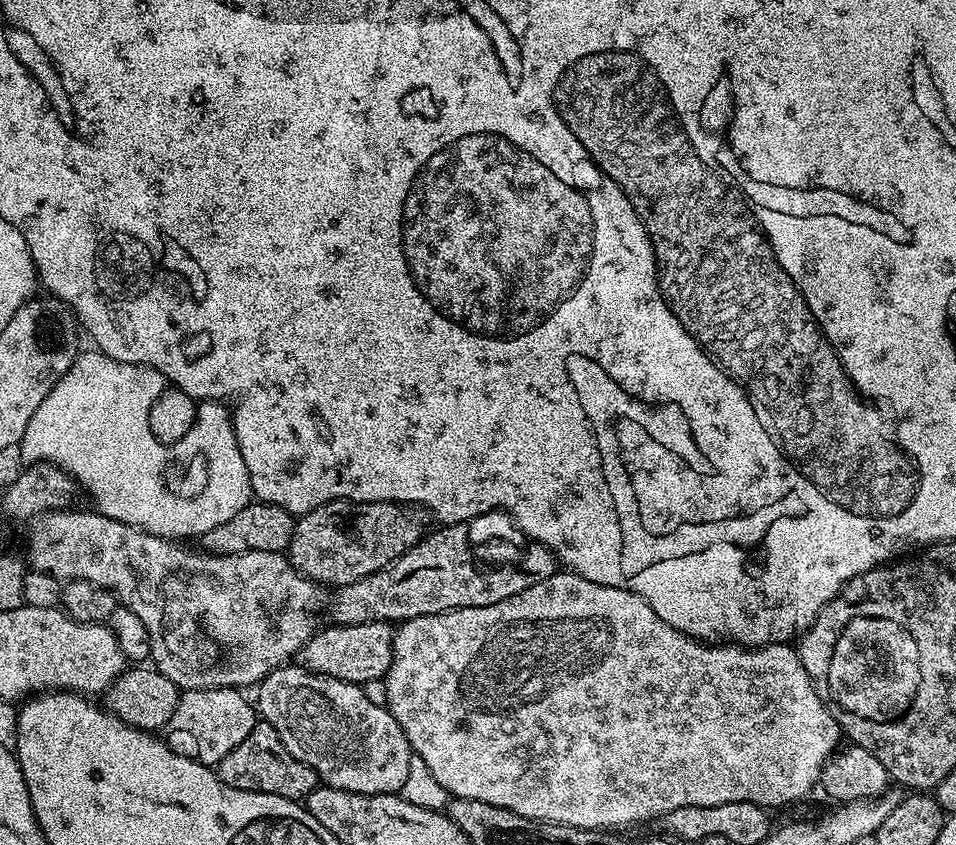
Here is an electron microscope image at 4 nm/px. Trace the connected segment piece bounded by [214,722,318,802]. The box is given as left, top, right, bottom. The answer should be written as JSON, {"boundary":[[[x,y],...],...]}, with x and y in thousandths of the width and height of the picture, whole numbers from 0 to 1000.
{"boundary":[[[269,854],[257,876],[245,883],[245,888],[241,888],[241,892],[225,905],[224,912],[229,923],[236,925],[236,930],[274,940],[291,940],[311,949],[317,948],[333,931],[331,912],[320,907],[320,902],[312,902],[312,897],[299,888],[295,873],[291,873],[291,864],[275,854]]]}

